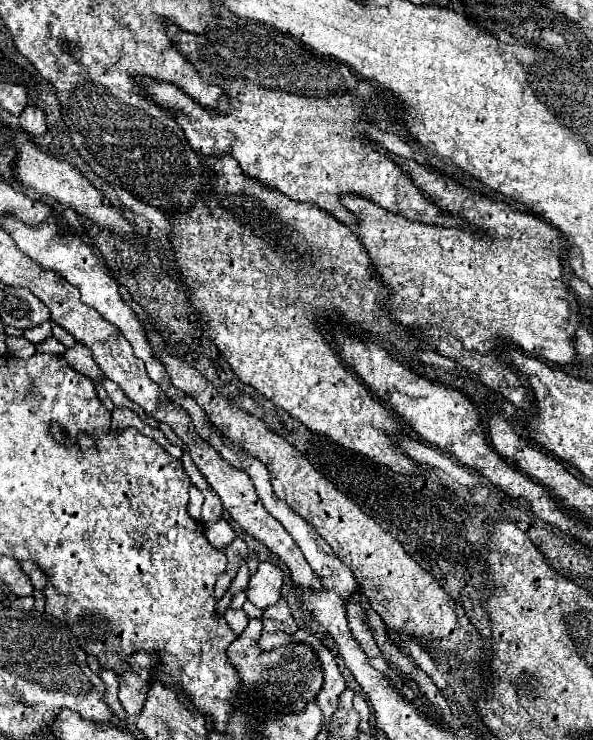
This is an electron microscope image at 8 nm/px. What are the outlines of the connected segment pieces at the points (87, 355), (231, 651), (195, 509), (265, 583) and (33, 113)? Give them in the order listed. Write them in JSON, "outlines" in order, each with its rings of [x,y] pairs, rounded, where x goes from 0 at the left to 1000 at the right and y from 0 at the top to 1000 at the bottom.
{"outlines":[[[[126,465],[123,470],[116,470],[110,478],[110,486],[116,489],[120,497],[126,497],[130,503],[150,508],[153,514],[174,514],[177,508],[167,503],[167,495],[157,489],[153,484],[153,473],[140,465]]],[[[420,838],[417,849],[403,857],[396,868],[383,876],[386,895],[396,897],[396,903],[406,911],[410,924],[417,927],[413,949],[406,949],[406,957],[393,962],[390,976],[420,976],[420,973],[444,973],[460,970],[484,962],[504,962],[514,957],[514,951],[528,943],[535,943],[541,924],[545,924],[545,905],[528,886],[531,881],[514,870],[491,870],[477,876],[464,876],[454,881],[440,881],[433,876],[433,862],[440,857],[440,838]]],[[[322,657],[322,662],[319,662],[319,695],[325,697],[325,703],[332,703],[332,705],[339,705],[339,684],[344,680],[344,670],[329,659],[329,657]]],[[[440,759],[433,773],[423,778],[413,803],[417,811],[423,811],[433,822],[447,824],[474,808],[474,792],[477,792],[477,770],[460,759]]],[[[46,143],[42,151],[35,151],[32,168],[35,168],[35,173],[39,173],[46,181],[52,181],[52,184],[76,181],[76,176],[79,176],[76,157],[73,157],[73,151],[69,151],[66,146],[59,146],[59,143]]]]}

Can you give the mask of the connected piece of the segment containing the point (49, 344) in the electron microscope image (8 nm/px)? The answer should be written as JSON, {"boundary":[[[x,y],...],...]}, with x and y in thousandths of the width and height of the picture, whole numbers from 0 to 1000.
{"boundary":[[[79,457],[73,459],[69,465],[59,465],[59,473],[62,476],[83,476],[83,478],[106,478],[110,476],[110,468],[96,459],[96,457]]]}

